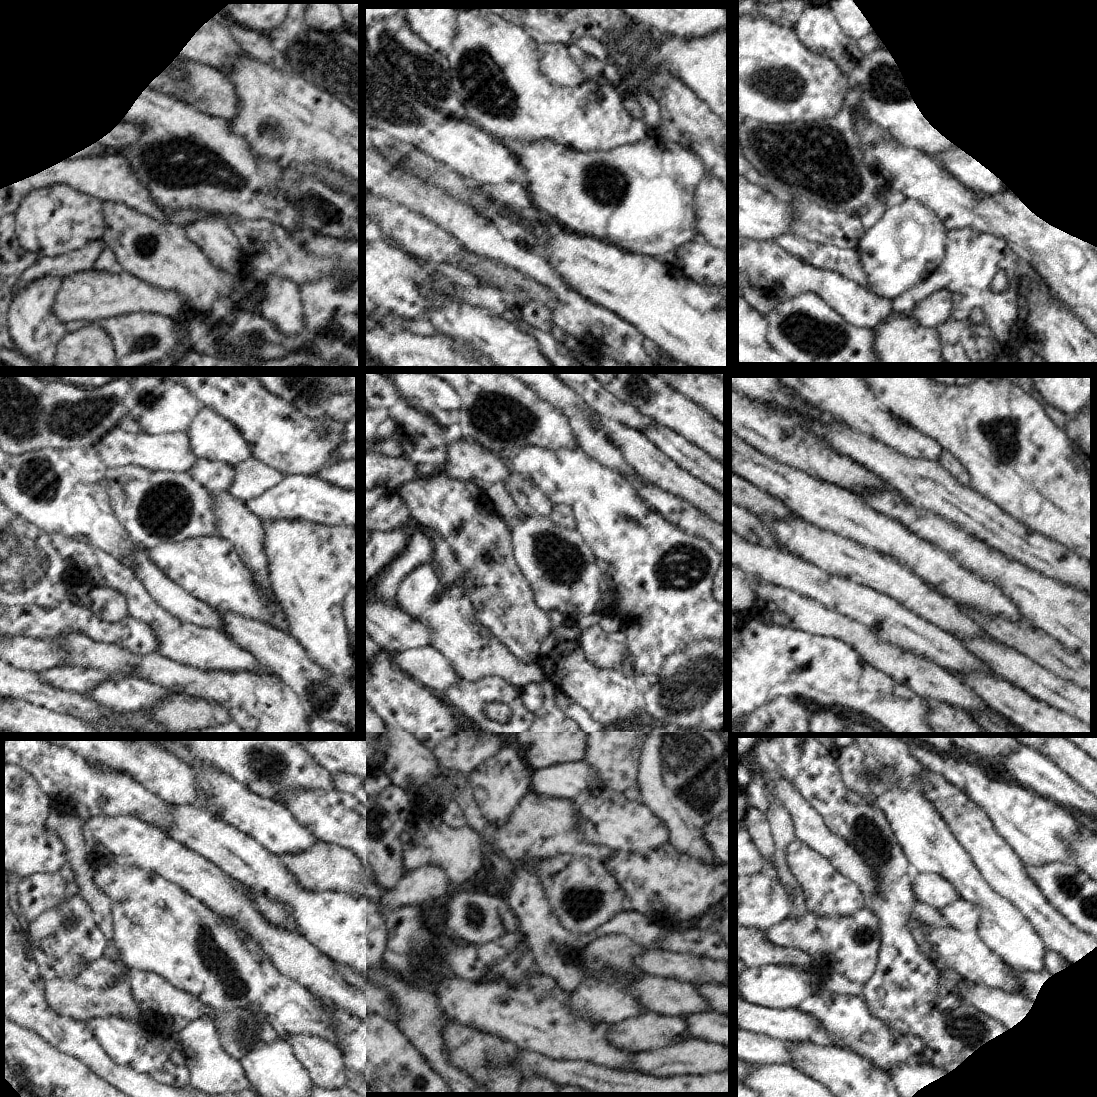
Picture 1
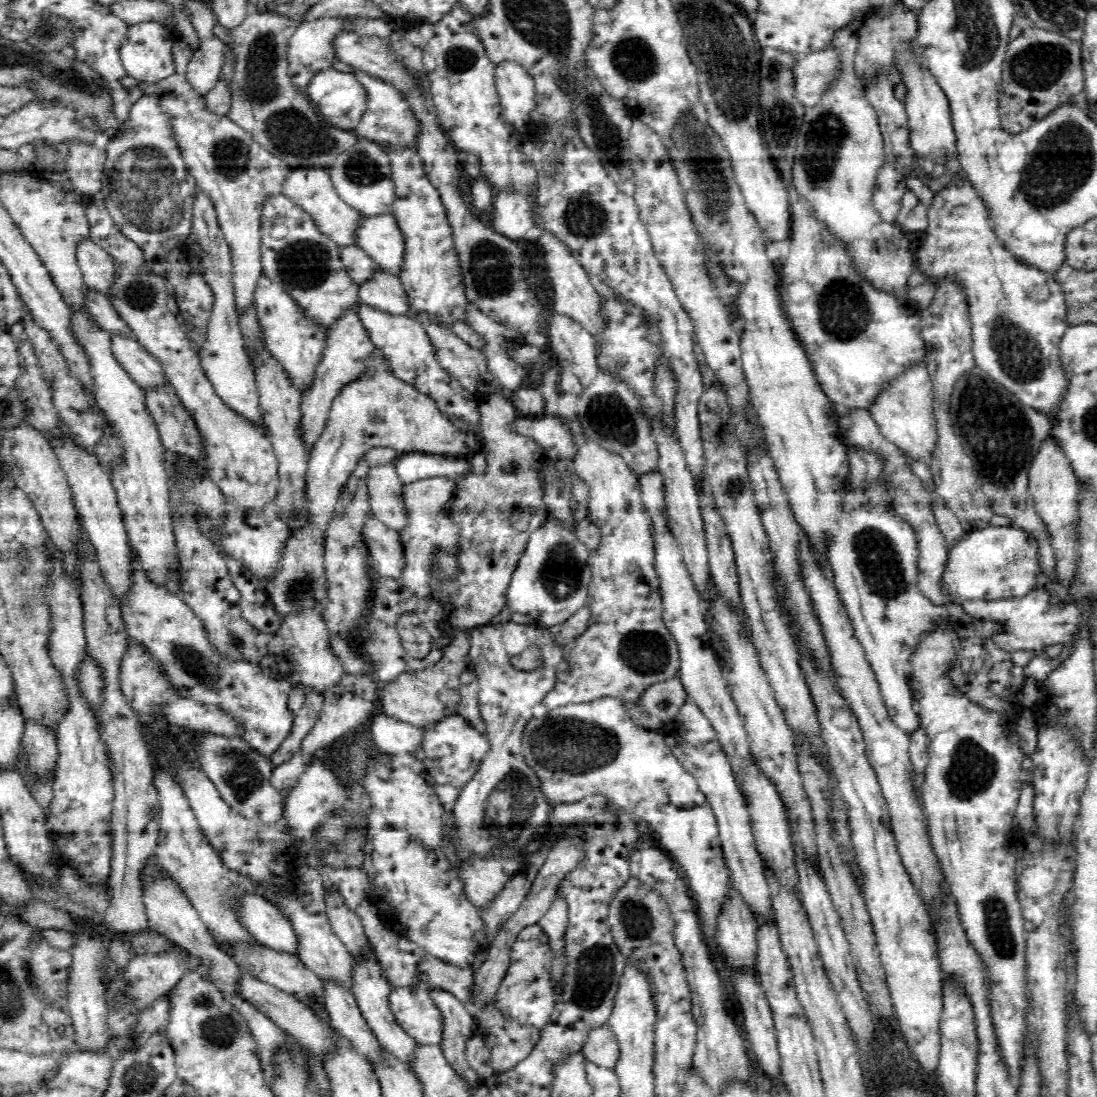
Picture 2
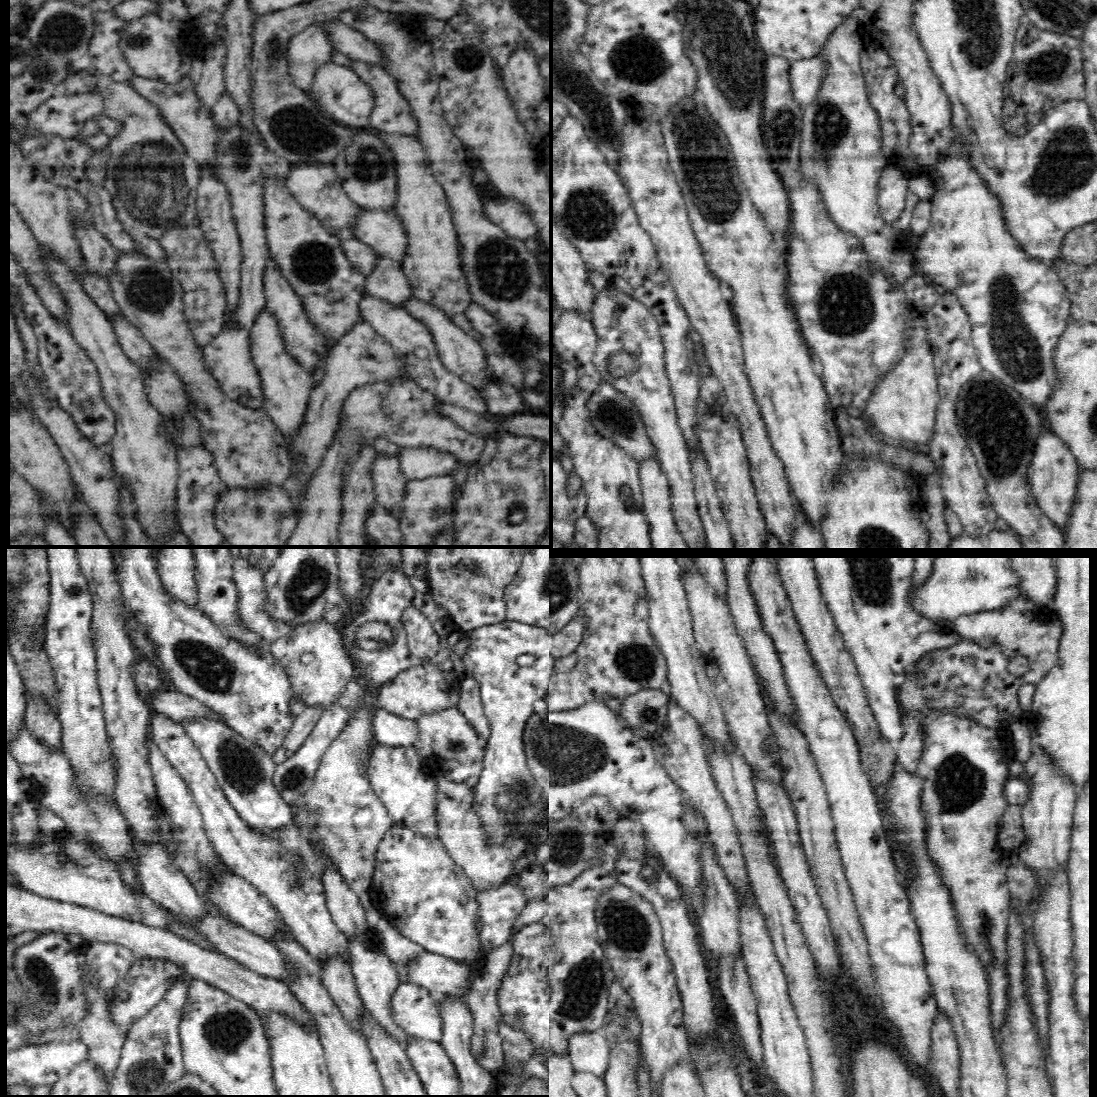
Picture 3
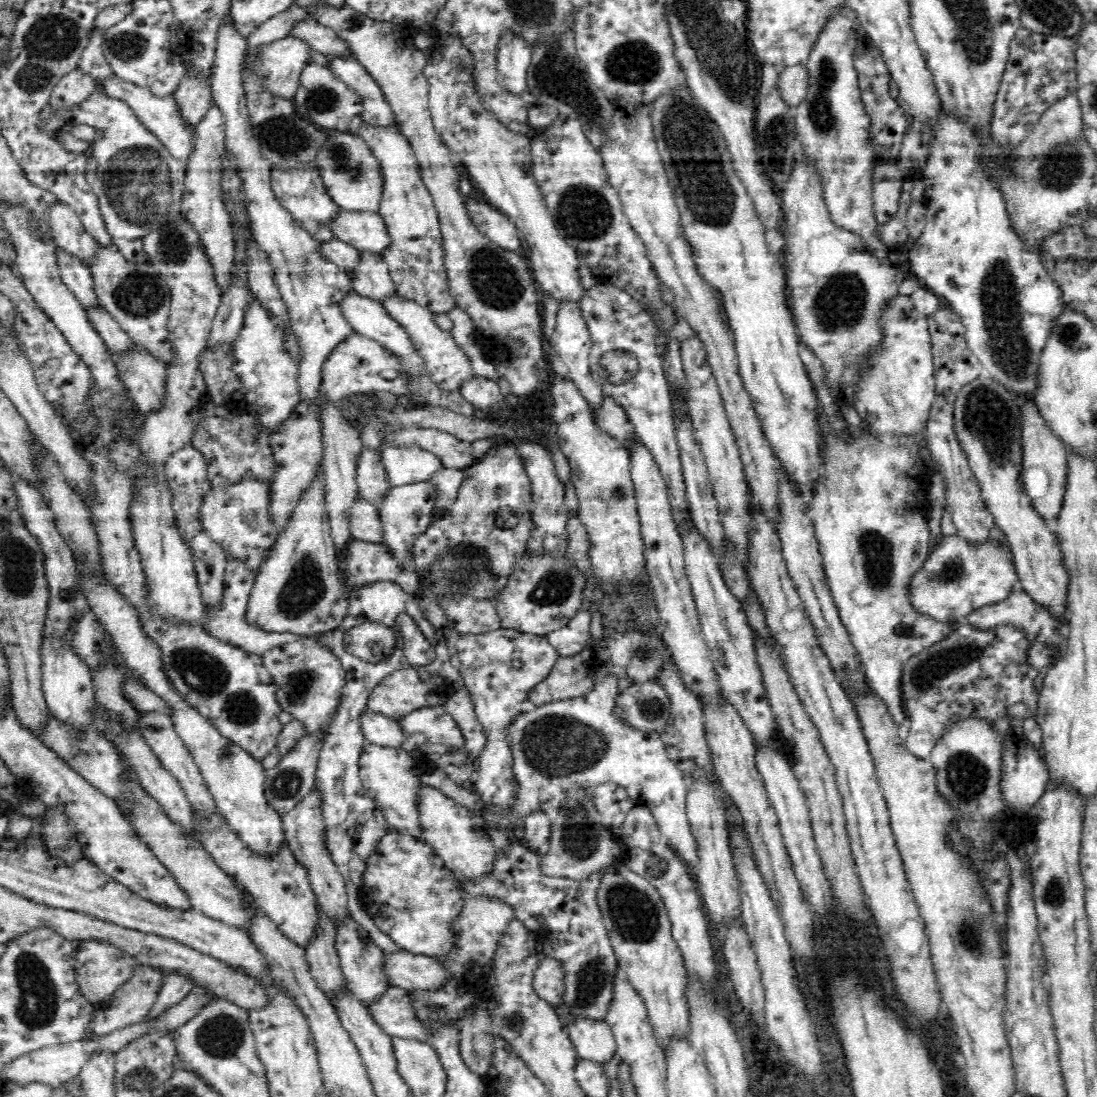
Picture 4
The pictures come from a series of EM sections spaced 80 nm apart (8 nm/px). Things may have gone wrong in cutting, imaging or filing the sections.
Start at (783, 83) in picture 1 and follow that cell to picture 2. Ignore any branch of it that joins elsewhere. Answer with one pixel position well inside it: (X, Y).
(1018, 316)

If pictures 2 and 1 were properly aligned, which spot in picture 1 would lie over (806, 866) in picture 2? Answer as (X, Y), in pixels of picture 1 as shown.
(945, 624)

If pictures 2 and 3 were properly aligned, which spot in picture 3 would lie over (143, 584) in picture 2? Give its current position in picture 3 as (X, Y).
(149, 581)

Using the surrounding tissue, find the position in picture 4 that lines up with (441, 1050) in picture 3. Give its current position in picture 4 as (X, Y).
(435, 1053)

